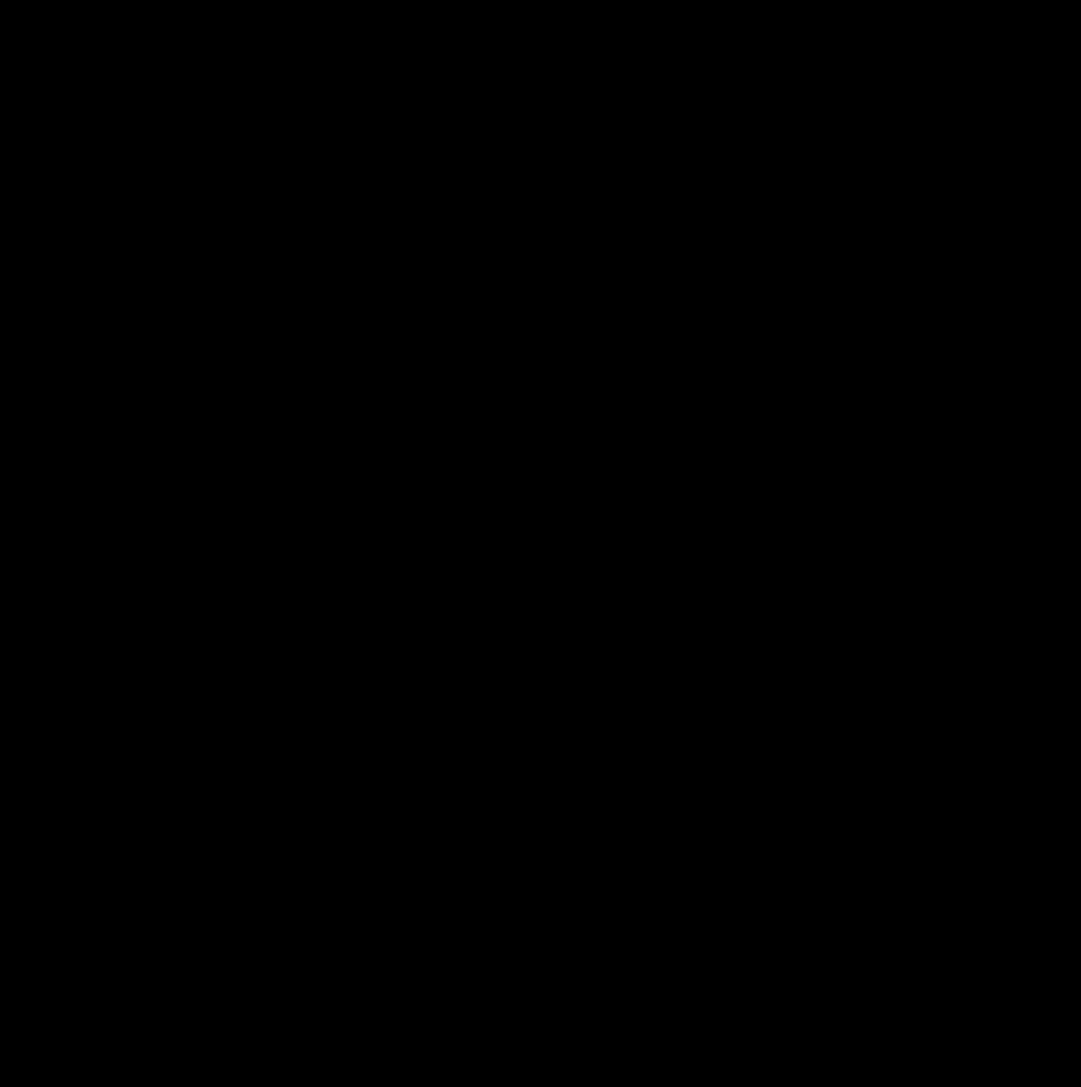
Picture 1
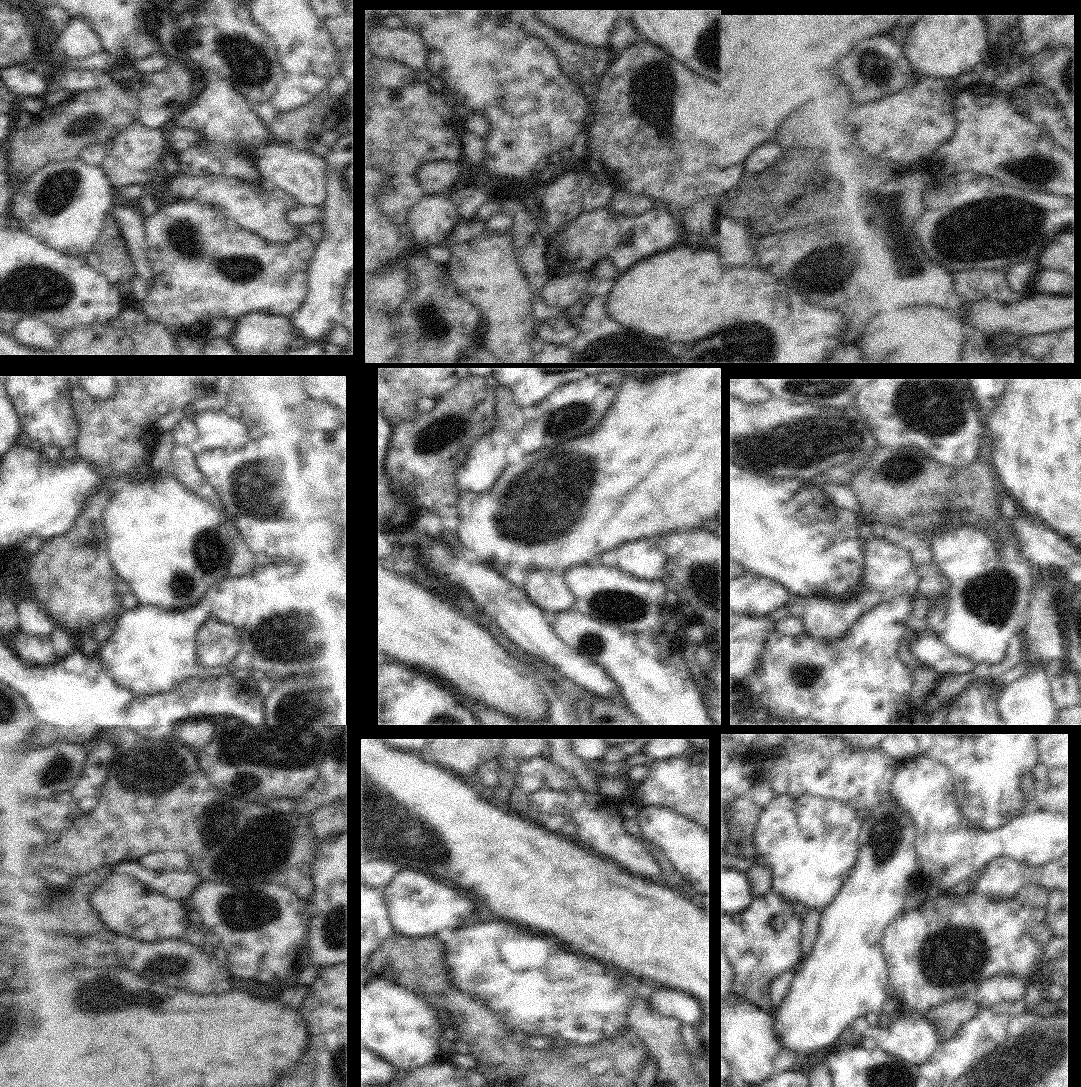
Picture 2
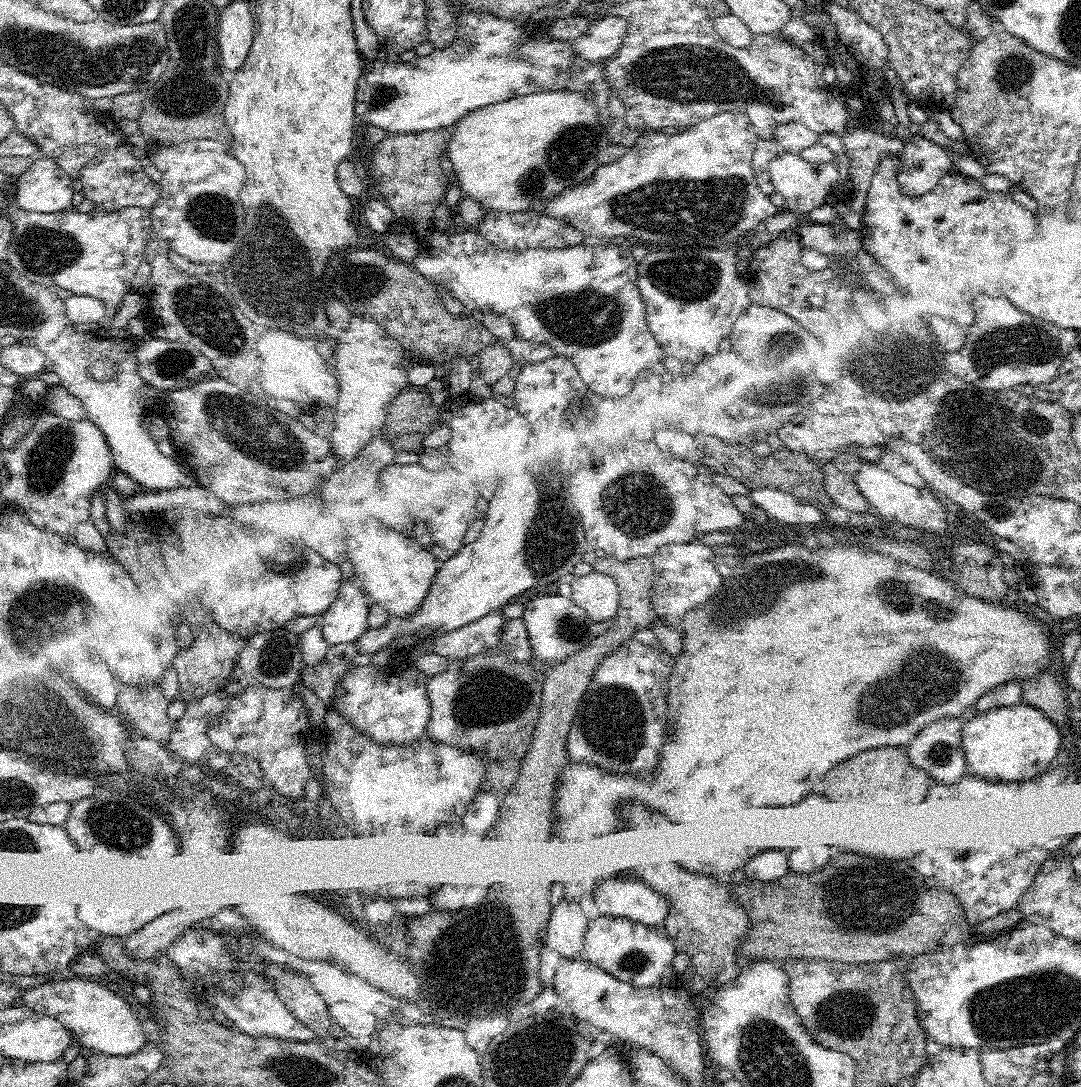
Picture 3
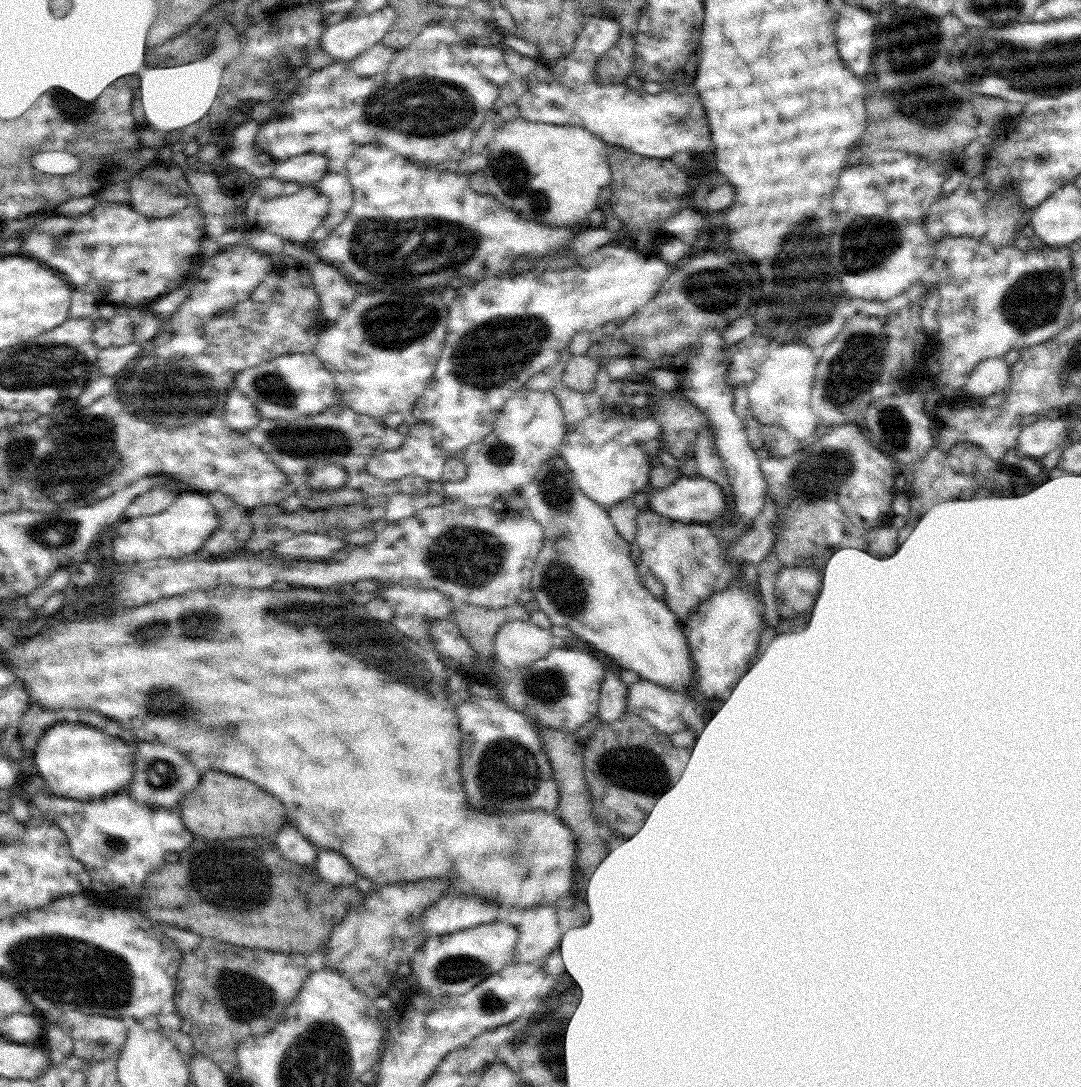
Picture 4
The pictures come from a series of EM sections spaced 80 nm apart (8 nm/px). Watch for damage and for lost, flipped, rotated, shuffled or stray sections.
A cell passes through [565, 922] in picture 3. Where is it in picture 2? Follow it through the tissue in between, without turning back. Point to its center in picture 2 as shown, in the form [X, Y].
[547, 588]

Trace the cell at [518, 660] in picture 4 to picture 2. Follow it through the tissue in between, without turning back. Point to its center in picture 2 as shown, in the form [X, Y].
[914, 1040]

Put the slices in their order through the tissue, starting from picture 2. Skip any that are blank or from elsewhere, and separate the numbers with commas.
2, 4, 3

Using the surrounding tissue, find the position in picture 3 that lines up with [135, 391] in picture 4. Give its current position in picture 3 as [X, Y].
[922, 366]

